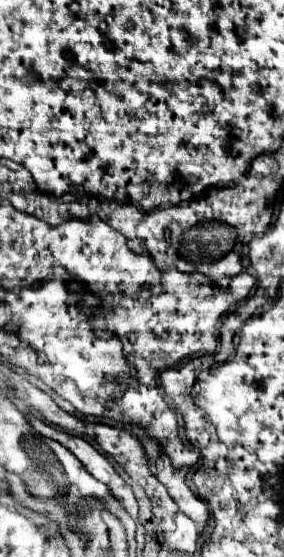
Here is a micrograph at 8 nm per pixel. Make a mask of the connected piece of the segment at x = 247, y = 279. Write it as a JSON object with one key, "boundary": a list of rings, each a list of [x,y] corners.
{"boundary":[[[242,272],[242,274],[238,274],[236,278],[232,278],[232,282],[230,282],[230,286],[234,288],[234,286],[238,286],[238,288],[242,288],[244,290],[244,296],[248,296],[248,292],[250,292],[250,288],[254,286],[254,278],[248,274],[248,272]]]}

